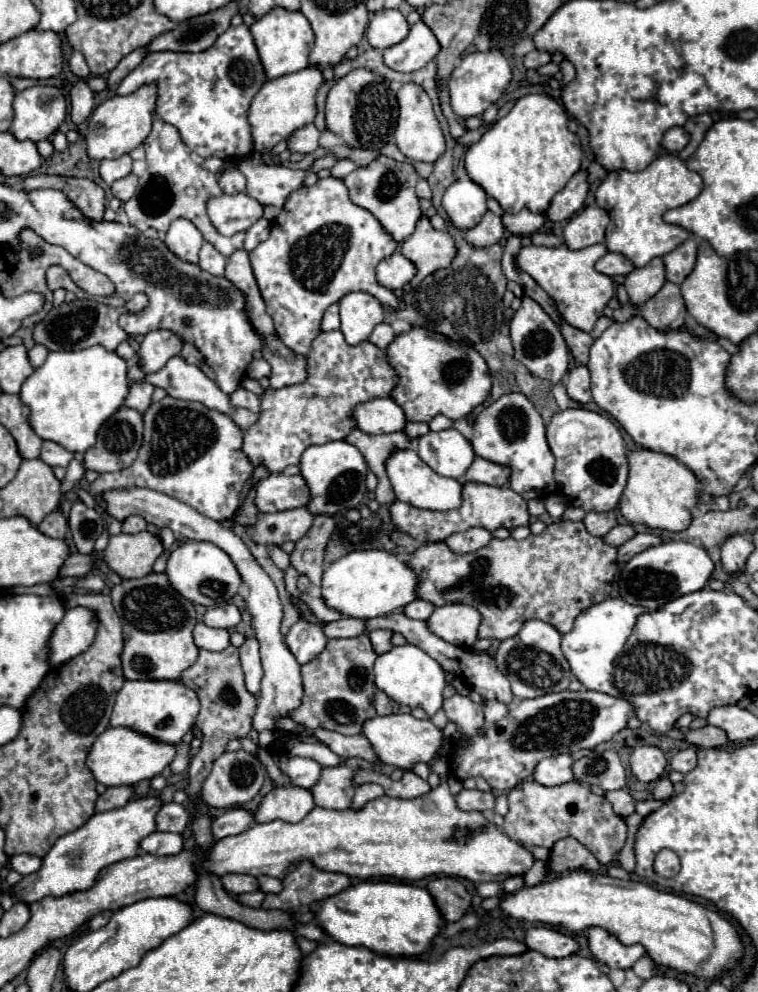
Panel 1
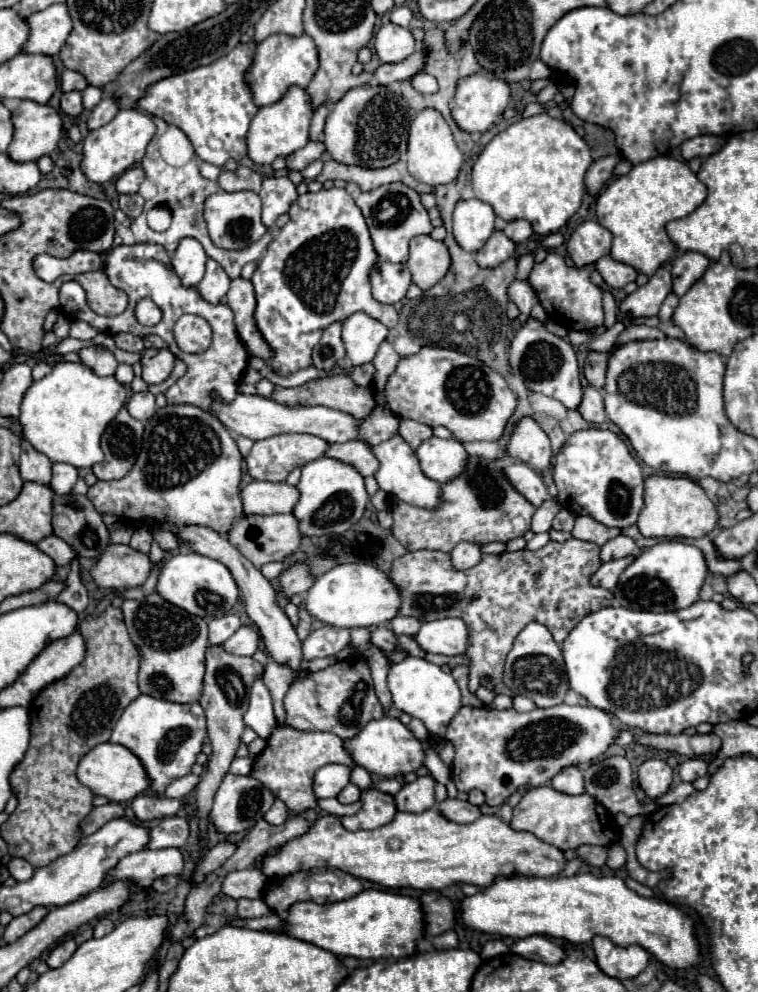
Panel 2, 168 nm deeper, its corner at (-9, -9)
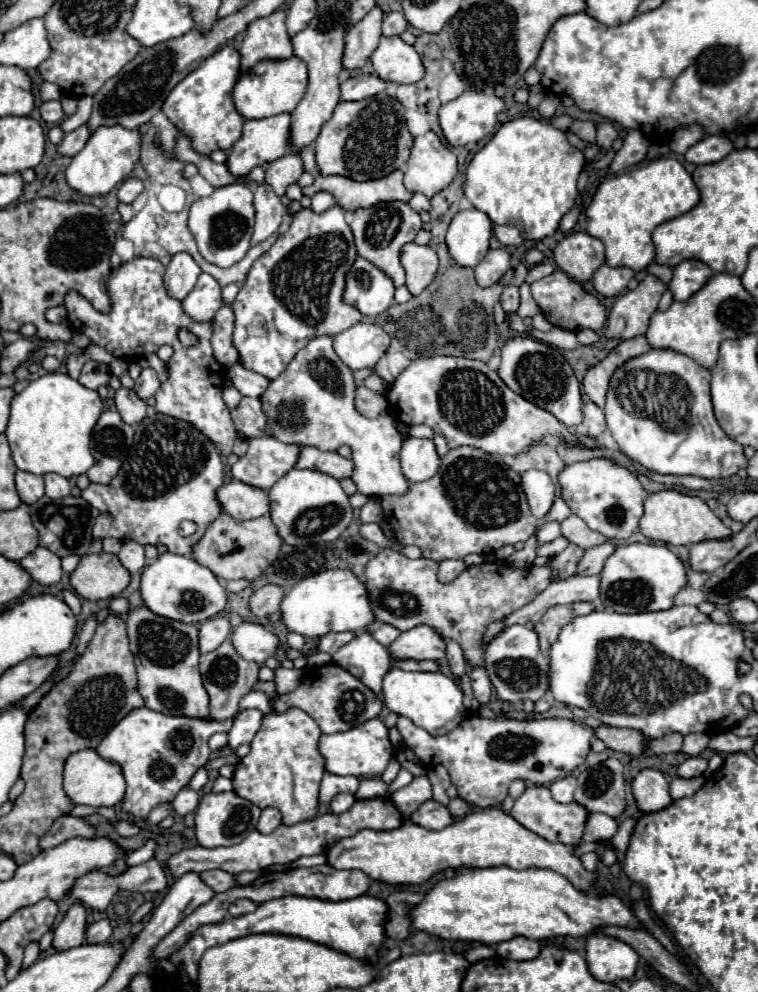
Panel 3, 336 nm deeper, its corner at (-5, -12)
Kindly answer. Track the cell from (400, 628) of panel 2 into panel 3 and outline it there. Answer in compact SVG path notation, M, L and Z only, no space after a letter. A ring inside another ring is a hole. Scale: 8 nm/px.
M382 625L382 627L378 627L378 629L372 633L372 637L374 637L380 645L384 645L384 647L388 647L398 635L400 635L400 631L398 631L396 627L390 627L390 625Z

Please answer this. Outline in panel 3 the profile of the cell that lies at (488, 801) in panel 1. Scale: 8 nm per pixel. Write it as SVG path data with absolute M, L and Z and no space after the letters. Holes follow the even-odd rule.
M430 799L426 803L422 803L412 815L410 815L410 821L424 827L424 829L442 829L442 827L448 827L454 819L450 815L450 811L440 805L438 801Z

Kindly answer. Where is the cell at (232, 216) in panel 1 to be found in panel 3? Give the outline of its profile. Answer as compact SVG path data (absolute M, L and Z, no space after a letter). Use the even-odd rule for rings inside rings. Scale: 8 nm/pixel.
M230 183L214 189L212 195L192 203L188 215L188 227L198 243L200 255L218 267L230 267L238 263L250 249L250 237L254 229L254 193L246 183Z

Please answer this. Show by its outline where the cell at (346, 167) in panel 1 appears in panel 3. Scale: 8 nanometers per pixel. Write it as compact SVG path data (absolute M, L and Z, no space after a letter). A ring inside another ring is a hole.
M320 191L318 195L312 197L312 211L314 213L322 213L326 209L330 209L334 205L334 197L332 195L326 195L324 191Z

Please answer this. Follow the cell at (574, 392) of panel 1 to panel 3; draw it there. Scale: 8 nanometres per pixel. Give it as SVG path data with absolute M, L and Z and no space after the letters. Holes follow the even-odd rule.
M586 403L584 405L584 427L586 427L586 433L590 437L602 437L602 433L606 431L606 419L604 419L604 411L594 405L594 403Z

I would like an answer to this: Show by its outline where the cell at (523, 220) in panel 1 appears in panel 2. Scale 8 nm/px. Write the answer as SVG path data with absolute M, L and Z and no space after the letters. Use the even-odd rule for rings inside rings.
M512 220L506 228L504 234L510 236L514 242L526 242L532 236L532 226L526 220Z

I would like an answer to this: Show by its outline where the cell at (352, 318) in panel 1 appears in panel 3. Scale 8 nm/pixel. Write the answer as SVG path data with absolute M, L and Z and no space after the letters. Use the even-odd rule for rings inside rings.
M360 321L334 337L334 351L352 371L374 367L386 353L390 335L376 323Z

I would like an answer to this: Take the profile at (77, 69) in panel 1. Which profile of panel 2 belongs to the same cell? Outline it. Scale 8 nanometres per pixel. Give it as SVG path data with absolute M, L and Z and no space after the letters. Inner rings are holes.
M64 70L60 76L60 86L64 92L72 92L72 90L86 90L88 88L88 80L74 70Z

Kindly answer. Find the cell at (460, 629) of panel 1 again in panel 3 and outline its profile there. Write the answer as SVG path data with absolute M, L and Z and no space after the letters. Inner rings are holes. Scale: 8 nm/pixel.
M418 625L410 631L404 631L398 635L394 643L388 647L392 661L404 661L404 659L442 659L446 655L446 647L442 637L426 625Z

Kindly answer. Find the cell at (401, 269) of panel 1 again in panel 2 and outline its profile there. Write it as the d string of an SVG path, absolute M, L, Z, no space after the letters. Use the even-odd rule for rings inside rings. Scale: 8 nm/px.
M378 262L374 272L370 272L370 282L372 282L372 296L378 302L398 304L412 284L412 274L406 264Z

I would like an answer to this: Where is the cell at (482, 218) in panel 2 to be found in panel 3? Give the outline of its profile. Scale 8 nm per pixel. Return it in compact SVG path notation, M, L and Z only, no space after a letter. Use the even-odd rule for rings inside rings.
M478 209L460 211L454 215L446 245L452 259L462 267L476 267L488 253L488 241L492 235L492 221Z

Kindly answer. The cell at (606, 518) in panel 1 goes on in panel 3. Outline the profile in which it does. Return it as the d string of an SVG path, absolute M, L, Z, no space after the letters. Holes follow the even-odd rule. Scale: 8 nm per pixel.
M570 515L568 519L562 521L562 535L564 535L570 543L574 543L574 545L578 545L578 547L582 547L582 549L590 549L590 547L596 547L596 545L600 545L600 543L606 541L606 537L604 537L602 533L592 531L592 529L590 529L580 517L576 517L576 515Z

